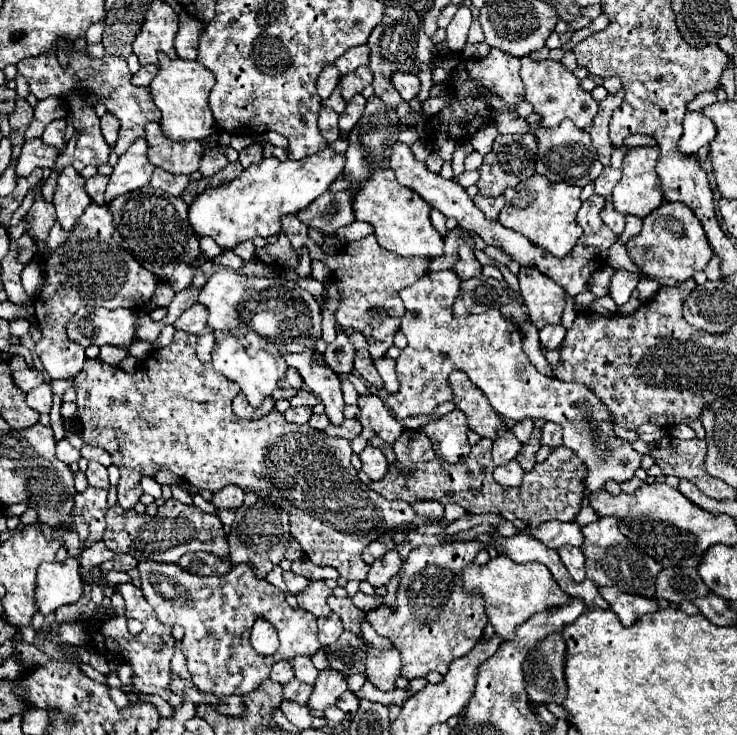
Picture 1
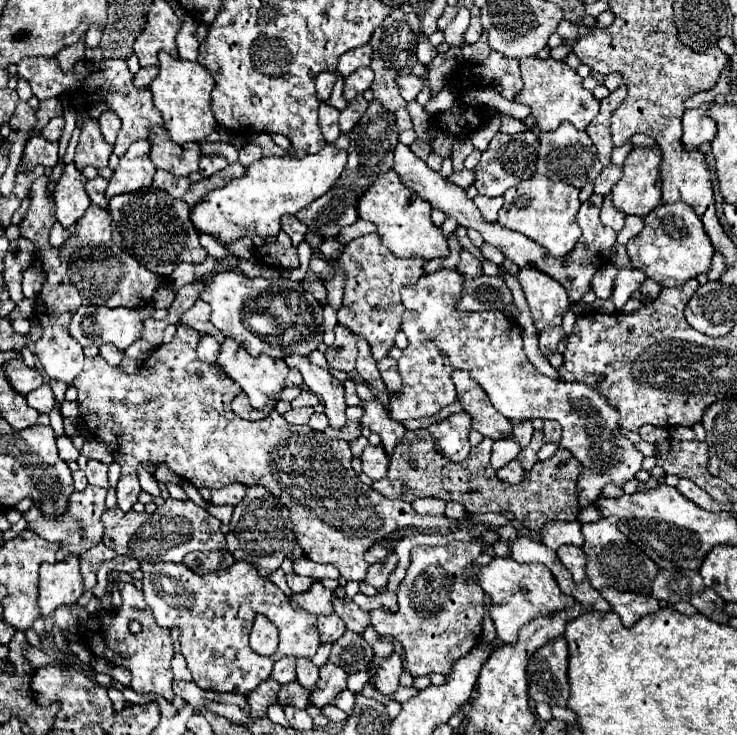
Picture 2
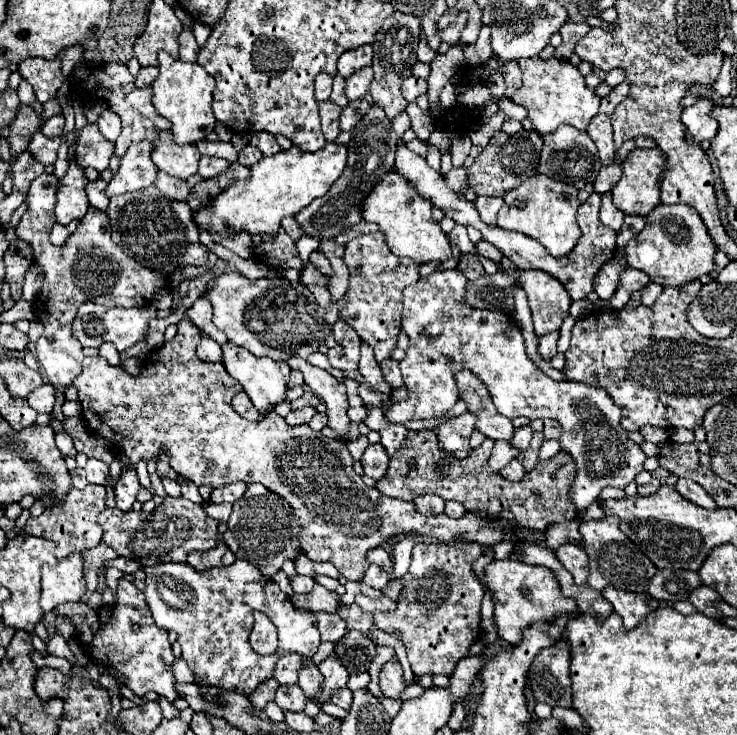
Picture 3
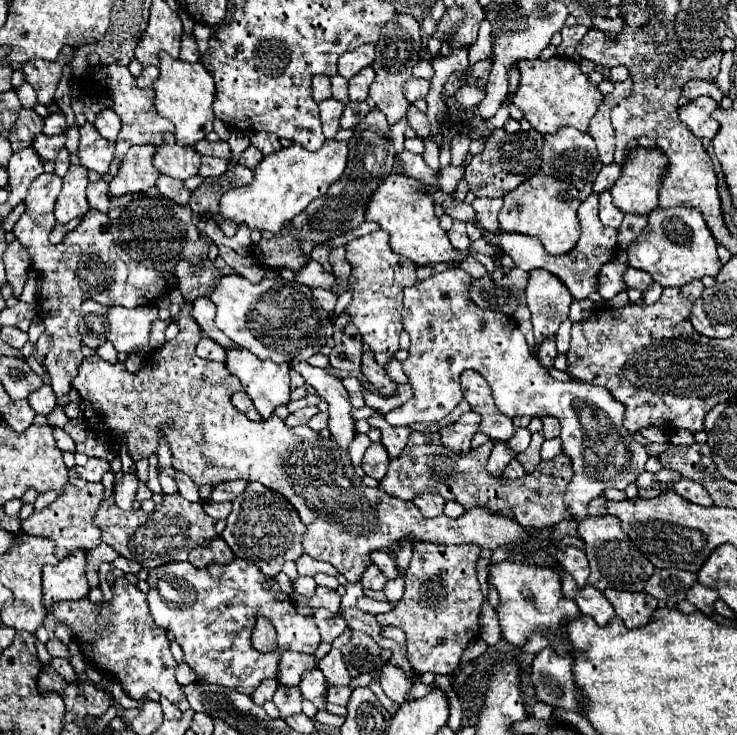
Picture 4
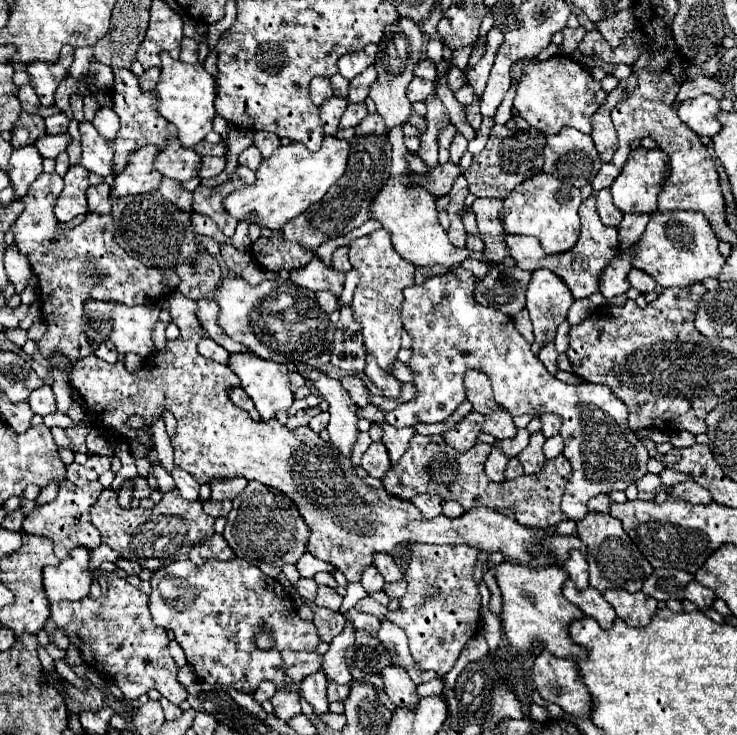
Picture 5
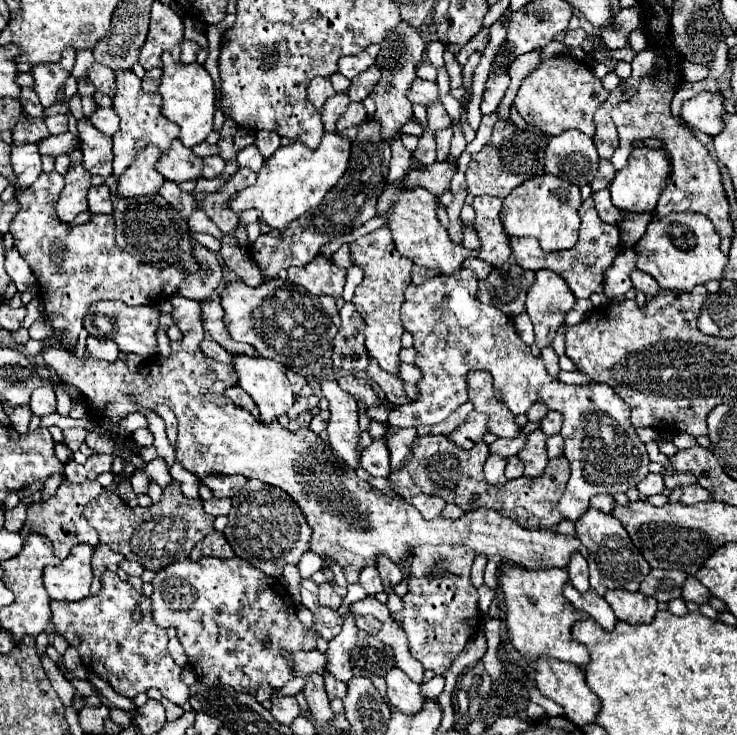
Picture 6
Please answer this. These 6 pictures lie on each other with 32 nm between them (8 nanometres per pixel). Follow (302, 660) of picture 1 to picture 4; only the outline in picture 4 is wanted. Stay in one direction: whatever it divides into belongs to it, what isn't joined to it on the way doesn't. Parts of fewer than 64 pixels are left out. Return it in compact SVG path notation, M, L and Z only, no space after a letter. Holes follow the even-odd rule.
M314 668L314 670L308 670L302 674L302 680L300 680L300 690L304 694L306 700L314 702L318 706L318 710L324 710L326 706L326 692L324 692L324 674Z

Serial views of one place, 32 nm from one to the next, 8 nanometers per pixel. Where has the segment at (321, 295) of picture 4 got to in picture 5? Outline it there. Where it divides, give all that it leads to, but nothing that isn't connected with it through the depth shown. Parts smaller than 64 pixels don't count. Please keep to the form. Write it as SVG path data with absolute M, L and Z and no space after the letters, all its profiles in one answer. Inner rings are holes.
M316 292L316 300L318 300L318 304L320 304L328 314L332 314L332 312L336 310L338 298L334 298L332 292Z

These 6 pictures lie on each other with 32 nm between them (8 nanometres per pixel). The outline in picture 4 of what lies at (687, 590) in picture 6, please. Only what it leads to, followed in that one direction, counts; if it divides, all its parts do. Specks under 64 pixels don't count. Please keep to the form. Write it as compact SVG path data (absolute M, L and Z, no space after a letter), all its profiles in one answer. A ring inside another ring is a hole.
M694 584L690 590L688 590L688 596L686 596L700 612L704 612L706 616L712 616L714 614L714 602L720 598L712 588L708 586L702 586L702 584Z

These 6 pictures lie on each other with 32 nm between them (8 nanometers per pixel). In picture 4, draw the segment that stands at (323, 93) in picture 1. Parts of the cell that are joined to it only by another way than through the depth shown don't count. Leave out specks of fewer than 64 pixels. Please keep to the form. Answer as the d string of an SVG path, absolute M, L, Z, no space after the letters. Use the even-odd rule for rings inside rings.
M316 76L312 80L312 88L314 88L314 100L322 102L326 98L330 98L330 78L328 76Z

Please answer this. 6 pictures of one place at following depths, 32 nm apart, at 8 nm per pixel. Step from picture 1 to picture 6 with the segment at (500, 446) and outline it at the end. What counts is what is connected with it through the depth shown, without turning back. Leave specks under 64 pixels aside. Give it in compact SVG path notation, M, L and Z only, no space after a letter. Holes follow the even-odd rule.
M490 454L488 460L486 460L486 464L484 464L484 476L486 476L488 484L502 486L506 482L504 468L506 468L506 458L502 458L498 454Z

